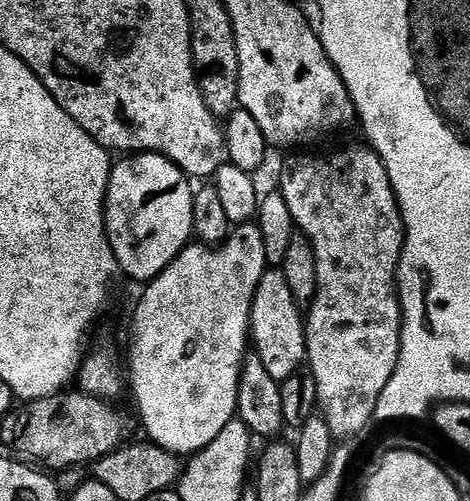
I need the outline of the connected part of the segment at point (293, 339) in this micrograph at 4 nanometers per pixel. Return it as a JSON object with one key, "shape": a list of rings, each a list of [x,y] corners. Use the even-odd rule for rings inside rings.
{"shape":[[[268,270],[263,273],[263,280],[255,292],[255,301],[251,307],[251,327],[249,329],[253,348],[257,351],[257,359],[272,375],[274,380],[287,380],[300,368],[304,367],[307,355],[307,337],[305,320],[301,315],[300,305],[295,303],[289,290],[289,282],[285,282],[282,271]]]}

